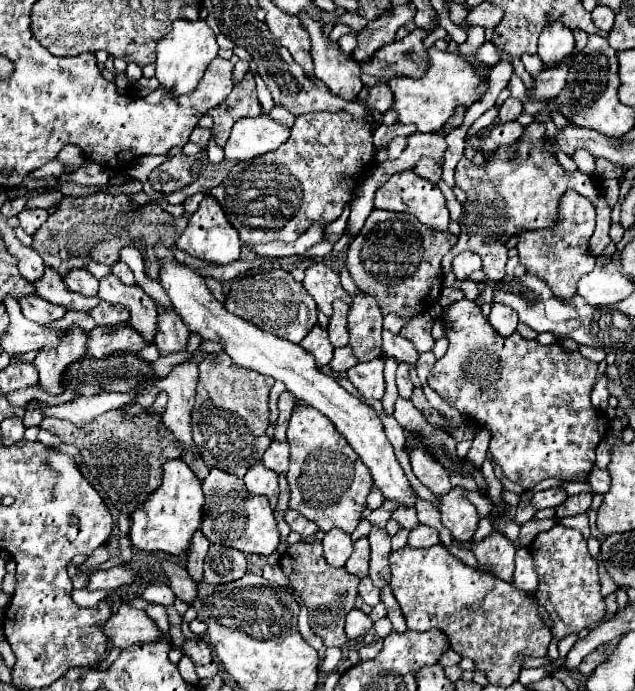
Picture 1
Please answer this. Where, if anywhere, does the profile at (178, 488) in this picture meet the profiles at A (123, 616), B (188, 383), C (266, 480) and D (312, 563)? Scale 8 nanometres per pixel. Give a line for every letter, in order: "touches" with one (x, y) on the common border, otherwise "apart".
A: apart
B: touches (194, 473)
C: apart
D: apart

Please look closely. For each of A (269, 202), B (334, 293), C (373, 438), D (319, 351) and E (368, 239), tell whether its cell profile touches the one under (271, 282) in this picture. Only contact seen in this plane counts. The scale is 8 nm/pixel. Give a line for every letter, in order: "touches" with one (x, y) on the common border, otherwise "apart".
A: apart
B: touches (310, 295)
C: touches (258, 326)
D: touches (308, 333)
E: apart

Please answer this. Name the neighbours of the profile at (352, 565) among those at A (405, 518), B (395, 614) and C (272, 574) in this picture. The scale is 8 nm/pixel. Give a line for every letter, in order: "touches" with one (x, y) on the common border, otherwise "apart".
A: apart
B: apart
C: apart

